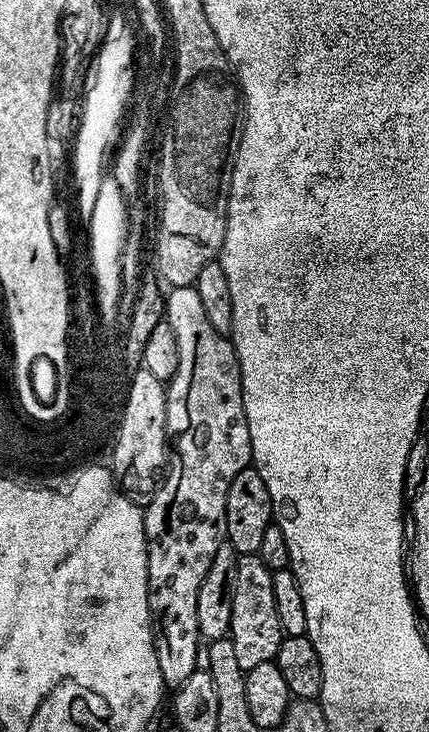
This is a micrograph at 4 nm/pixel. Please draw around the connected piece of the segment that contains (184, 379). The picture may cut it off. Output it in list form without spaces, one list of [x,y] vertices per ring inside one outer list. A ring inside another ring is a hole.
[[[176,286],[167,293],[166,303],[166,327],[176,340],[176,359],[174,367],[176,373],[169,379],[166,384],[168,401],[166,402],[166,422],[165,429],[169,433],[180,432],[174,440],[174,452],[176,448],[176,464],[180,467],[180,476],[172,476],[168,481],[161,483],[155,489],[152,501],[149,502],[148,508],[143,509],[144,514],[144,537],[148,543],[148,605],[152,615],[152,634],[156,637],[156,653],[158,654],[158,666],[164,675],[165,685],[178,686],[190,678],[192,672],[197,671],[195,658],[198,650],[202,645],[202,637],[198,630],[198,586],[202,586],[202,578],[206,578],[206,570],[210,570],[210,562],[218,550],[218,546],[225,539],[224,523],[226,522],[226,494],[230,490],[230,482],[242,471],[243,468],[252,464],[253,450],[250,446],[250,434],[248,433],[248,423],[244,413],[244,403],[242,402],[242,382],[240,381],[240,363],[236,357],[236,348],[231,339],[225,333],[214,330],[210,326],[210,318],[206,318],[206,309],[202,306],[202,298],[198,298],[198,290],[195,286]]]

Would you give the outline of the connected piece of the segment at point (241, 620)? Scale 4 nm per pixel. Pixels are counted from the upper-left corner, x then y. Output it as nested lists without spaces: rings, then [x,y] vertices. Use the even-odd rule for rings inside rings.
[[[244,554],[236,561],[228,636],[234,642],[238,666],[242,666],[245,673],[261,662],[275,661],[278,646],[285,638],[278,622],[278,606],[274,606],[272,573],[273,569],[267,568],[258,554]]]

